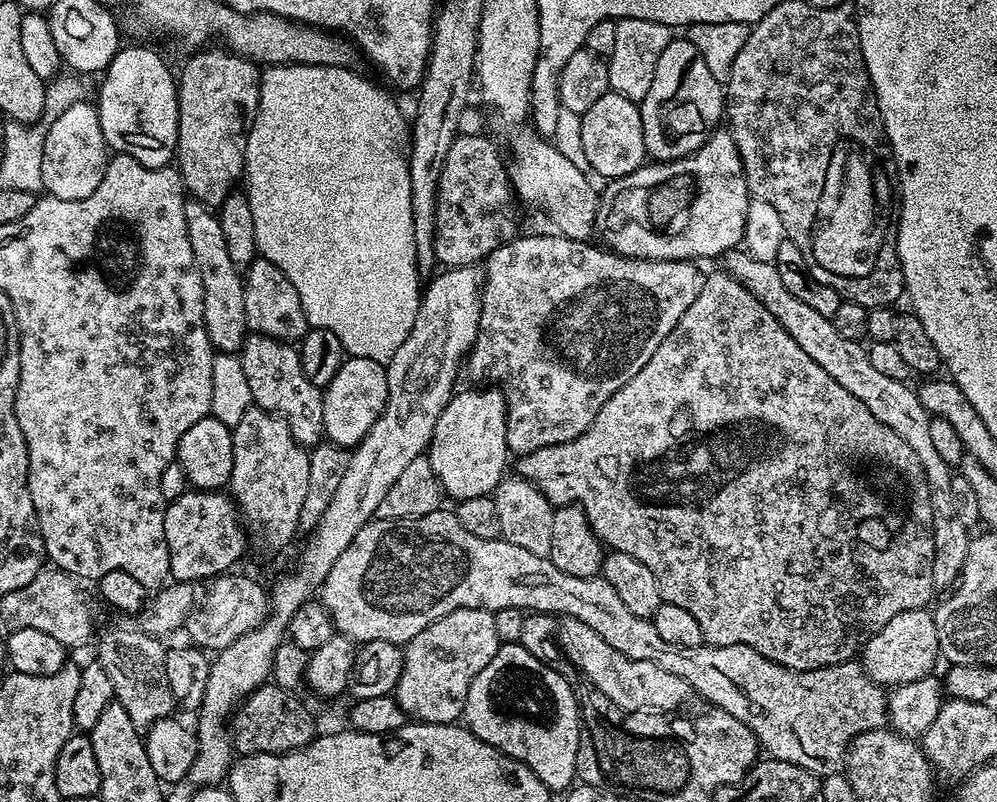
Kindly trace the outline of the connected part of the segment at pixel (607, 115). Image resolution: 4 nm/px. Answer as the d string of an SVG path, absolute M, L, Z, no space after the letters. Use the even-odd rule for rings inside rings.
M609 90L579 117L580 148L584 151L583 163L593 173L605 176L611 182L629 176L634 170L644 167L648 151L642 130L642 114L640 105L630 98L622 98L622 94Z

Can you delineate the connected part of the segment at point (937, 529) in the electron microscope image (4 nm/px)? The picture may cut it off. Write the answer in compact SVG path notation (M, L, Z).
M743 250L724 253L722 263L733 278L746 285L750 294L754 294L754 298L758 298L758 302L762 302L762 306L766 306L766 310L770 310L774 318L778 318L786 334L790 334L790 338L794 338L794 342L798 342L798 346L802 346L802 350L806 350L806 354L810 354L810 358L814 358L814 362L818 362L818 366L822 366L822 370L826 370L826 374L830 374L830 378L834 378L838 386L850 390L850 394L854 394L854 398L858 398L858 402L862 402L866 410L870 410L870 414L878 418L878 422L890 426L890 430L894 430L894 434L898 434L898 438L902 438L902 442L906 442L906 446L914 450L914 458L918 458L920 470L926 478L927 502L932 511L936 547L932 582L937 589L951 589L960 578L960 571L968 553L970 530L958 522L958 517L954 514L953 495L950 494L954 468L953 465L942 462L936 447L932 444L930 417L922 406L919 395L913 389L911 392L907 383L894 381L888 375L877 371L868 357L868 348L861 341L842 338L842 334L834 330L829 317L818 314L818 310L813 310L800 299L794 298L794 294L786 290L775 263L758 262L758 258L750 258L750 254Z

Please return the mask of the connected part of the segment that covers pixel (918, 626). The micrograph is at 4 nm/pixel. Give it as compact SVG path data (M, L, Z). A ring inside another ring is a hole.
M919 608L906 610L890 618L890 622L886 622L886 626L878 630L878 634L874 634L864 643L863 656L864 673L881 686L914 682L918 678L929 675L940 656L935 615L928 608Z

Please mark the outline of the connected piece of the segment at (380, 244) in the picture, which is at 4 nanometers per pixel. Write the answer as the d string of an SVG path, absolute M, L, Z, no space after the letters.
M277 64L268 66L261 71L260 74L260 101L258 102L258 110L252 118L252 123L248 129L248 141L246 142L246 150L244 151L244 176L246 184L248 180L248 188L246 187L246 195L250 202L250 210L254 213L254 238L256 239L257 253L263 259L274 262L274 266L278 266L278 270L282 270L286 274L286 278L290 278L290 282L294 282L294 290L298 290L298 298L302 298L302 310L306 314L309 325L322 330L330 330L330 334L338 337L338 342L342 342L345 353L348 356L357 356L358 358L374 358L374 362L387 365L388 361L394 358L394 354L398 350L398 346L402 346L402 342L406 342L406 334L410 334L410 326L414 326L414 318L418 314L418 306L422 295L422 282L420 279L422 273L416 266L416 247L414 246L414 222L412 221L412 195L410 194L410 174L408 173L408 162L405 153L400 153L400 139L406 136L406 120L404 124L404 116L400 113L400 108L383 92L380 88L375 88L368 80L363 80L352 68L331 68L330 66L314 66L313 64Z

